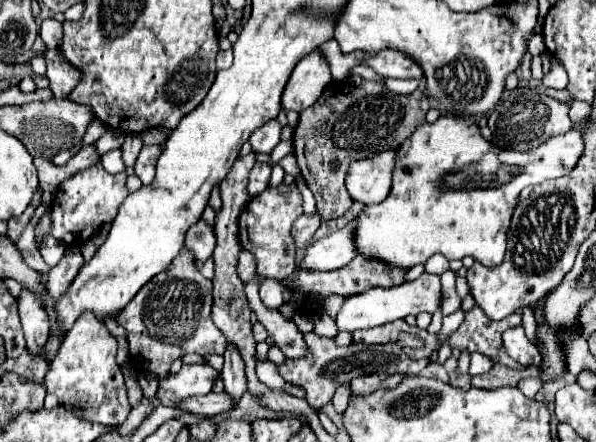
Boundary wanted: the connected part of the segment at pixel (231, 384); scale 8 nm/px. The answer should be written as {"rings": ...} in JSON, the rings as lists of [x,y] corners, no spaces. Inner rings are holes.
{"rings":[[[227,344],[227,350],[225,350],[223,356],[225,356],[225,364],[223,364],[223,370],[221,370],[221,380],[225,384],[225,394],[233,396],[233,406],[237,406],[241,396],[247,390],[245,364],[243,364],[239,352],[231,344]]]}

